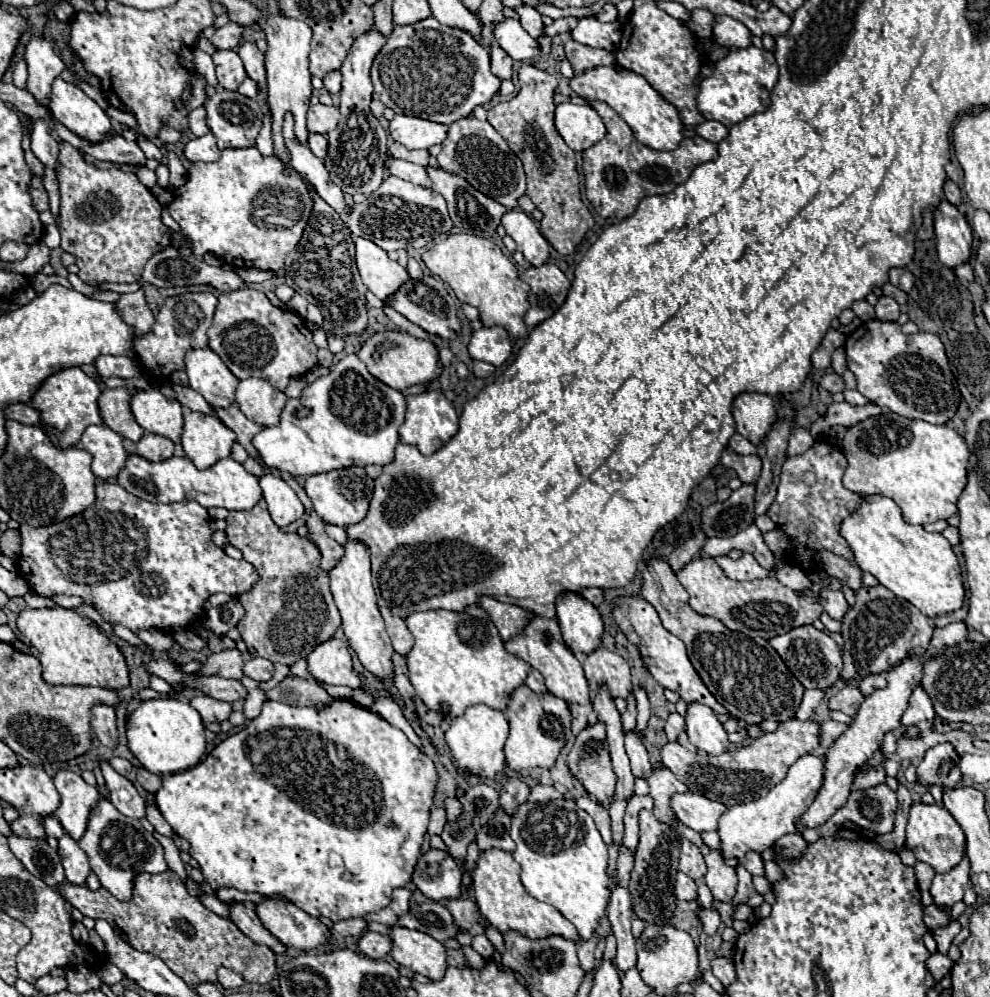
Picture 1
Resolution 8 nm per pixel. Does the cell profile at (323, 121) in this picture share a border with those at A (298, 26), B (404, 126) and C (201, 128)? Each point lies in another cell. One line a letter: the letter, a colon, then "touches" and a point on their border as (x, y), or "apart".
A: touches (305, 119)
B: apart
C: apart

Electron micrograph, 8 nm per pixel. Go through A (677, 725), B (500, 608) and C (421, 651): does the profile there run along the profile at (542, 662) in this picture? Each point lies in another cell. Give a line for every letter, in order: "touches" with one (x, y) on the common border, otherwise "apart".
A: apart
B: touches (522, 630)
C: touches (516, 655)

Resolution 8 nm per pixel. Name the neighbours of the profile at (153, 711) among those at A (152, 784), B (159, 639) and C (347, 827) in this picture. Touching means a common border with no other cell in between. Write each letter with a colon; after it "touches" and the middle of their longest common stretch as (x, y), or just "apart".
A: touches (150, 771)
B: apart
C: touches (184, 770)

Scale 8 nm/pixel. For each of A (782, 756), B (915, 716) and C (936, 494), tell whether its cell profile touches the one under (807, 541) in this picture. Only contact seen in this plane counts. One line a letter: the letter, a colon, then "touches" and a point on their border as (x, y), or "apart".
A: apart
B: apart
C: touches (843, 474)

